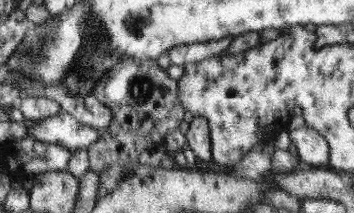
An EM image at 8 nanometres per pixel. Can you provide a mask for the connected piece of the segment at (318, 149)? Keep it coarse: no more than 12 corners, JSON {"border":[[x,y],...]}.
{"border":[[290,130],[298,158],[313,168],[327,169],[328,142],[317,130]]}

